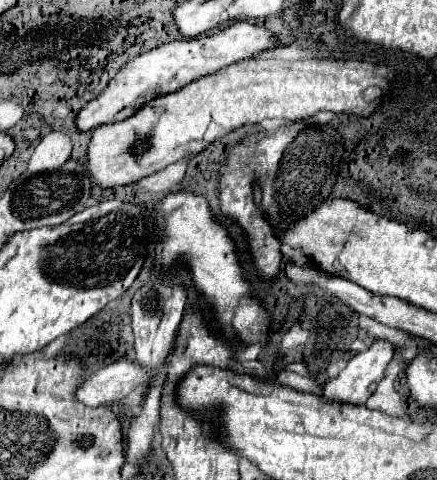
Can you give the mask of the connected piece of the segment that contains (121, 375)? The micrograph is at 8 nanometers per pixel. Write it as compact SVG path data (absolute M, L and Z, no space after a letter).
M117 361L97 369L75 391L75 399L87 407L101 407L121 403L139 407L145 397L149 375L131 361Z

